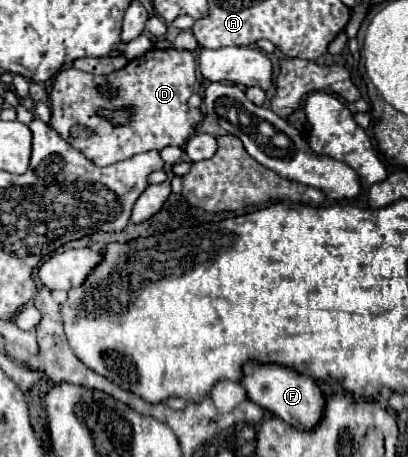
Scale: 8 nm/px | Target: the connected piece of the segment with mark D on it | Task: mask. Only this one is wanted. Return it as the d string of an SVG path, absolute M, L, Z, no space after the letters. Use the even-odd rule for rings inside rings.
M152 48L146 56L128 62L122 70L102 76L64 68L58 72L50 92L52 128L96 166L110 166L148 150L162 150L164 146L182 146L192 136L194 124L202 120L202 112L188 106L194 72L196 60L192 52L174 48ZM100 86L106 86L110 92L100 92ZM122 106L134 108L128 126L112 126L96 114L98 108Z

